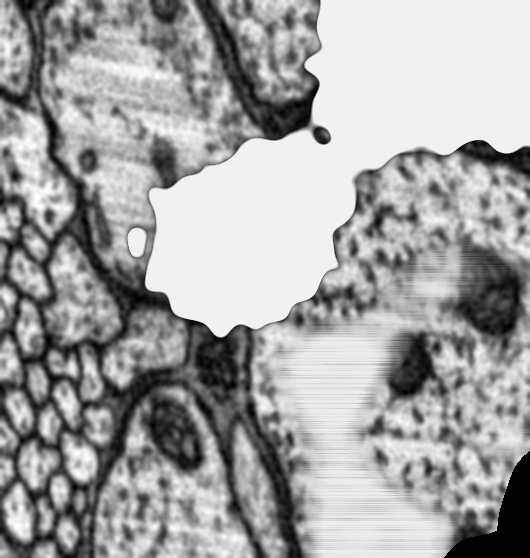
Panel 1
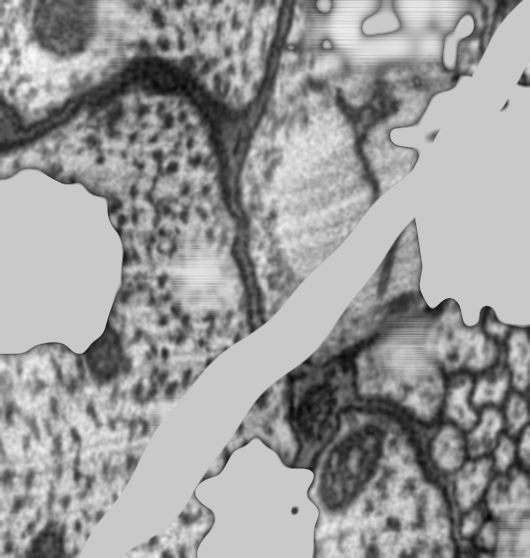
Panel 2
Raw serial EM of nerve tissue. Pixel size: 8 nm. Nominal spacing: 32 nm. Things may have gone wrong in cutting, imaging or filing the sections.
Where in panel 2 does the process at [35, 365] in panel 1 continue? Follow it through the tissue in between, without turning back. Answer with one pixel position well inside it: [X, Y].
[517, 410]

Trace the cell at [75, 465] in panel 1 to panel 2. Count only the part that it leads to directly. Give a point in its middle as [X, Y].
[472, 480]

